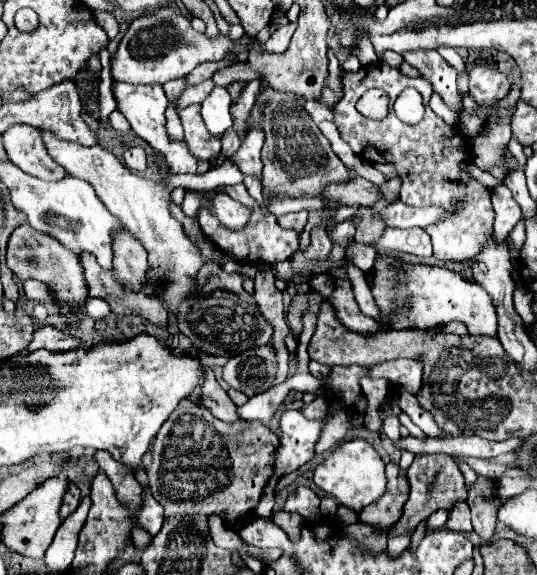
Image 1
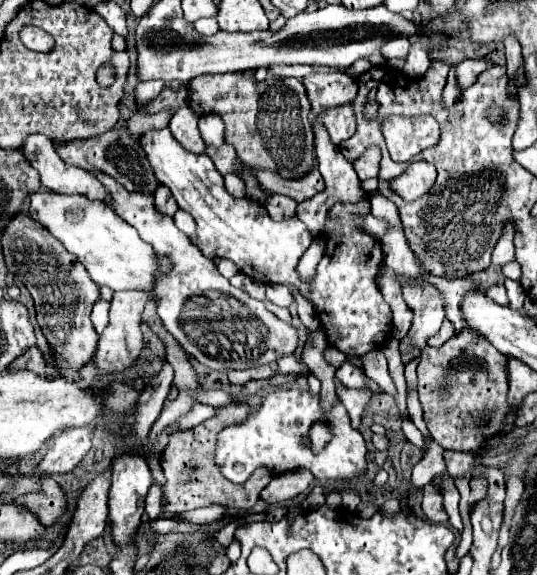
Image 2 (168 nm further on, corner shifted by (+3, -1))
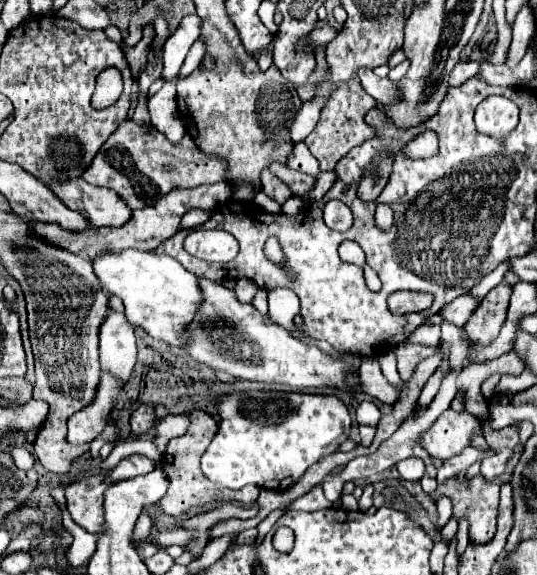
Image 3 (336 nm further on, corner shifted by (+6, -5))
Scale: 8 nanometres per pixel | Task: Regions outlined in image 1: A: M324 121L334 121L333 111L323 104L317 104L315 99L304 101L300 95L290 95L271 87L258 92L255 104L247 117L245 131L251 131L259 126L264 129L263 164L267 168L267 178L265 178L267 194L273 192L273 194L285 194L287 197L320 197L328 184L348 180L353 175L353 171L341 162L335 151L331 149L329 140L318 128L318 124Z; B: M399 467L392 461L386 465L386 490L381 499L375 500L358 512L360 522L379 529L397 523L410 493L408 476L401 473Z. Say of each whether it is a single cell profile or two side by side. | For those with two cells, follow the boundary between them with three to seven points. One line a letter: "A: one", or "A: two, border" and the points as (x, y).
A: two, border (303, 100), (302, 107), (317, 124)
B: one

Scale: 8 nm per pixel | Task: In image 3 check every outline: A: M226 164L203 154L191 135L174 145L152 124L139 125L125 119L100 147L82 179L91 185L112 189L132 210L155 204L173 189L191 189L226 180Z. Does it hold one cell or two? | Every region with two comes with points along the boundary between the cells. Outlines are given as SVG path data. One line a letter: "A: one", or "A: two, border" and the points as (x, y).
A: one

